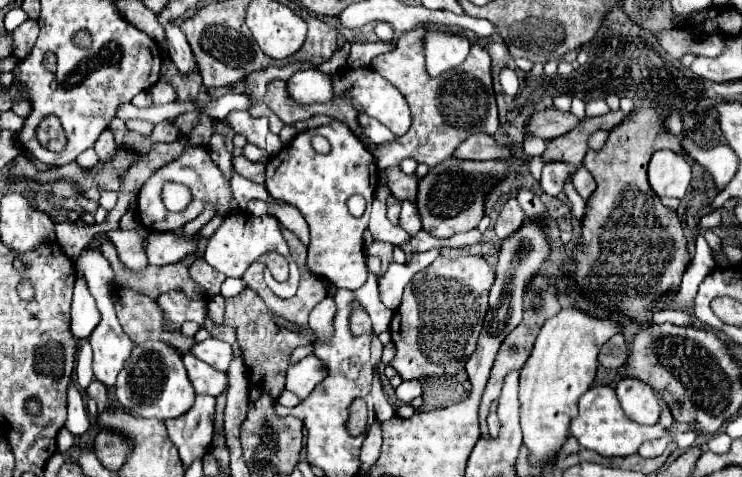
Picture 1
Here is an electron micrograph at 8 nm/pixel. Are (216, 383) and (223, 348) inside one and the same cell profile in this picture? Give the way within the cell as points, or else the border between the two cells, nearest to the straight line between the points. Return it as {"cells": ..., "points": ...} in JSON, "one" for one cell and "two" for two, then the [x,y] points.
{"cells":"two","points":[[188,350],[190,352],[190,355],[200,358],[201,360],[203,360],[203,362],[209,364],[209,366],[215,368],[215,370],[228,373]]}

